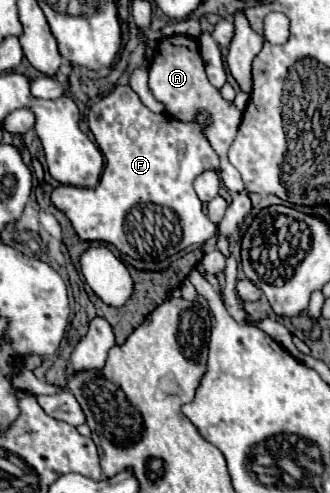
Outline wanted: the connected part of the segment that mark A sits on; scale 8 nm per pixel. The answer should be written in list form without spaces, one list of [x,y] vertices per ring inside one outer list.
[[[190,36],[162,38],[158,42],[158,54],[154,54],[154,58],[150,62],[148,86],[150,86],[150,92],[156,96],[156,100],[162,102],[166,112],[172,114],[174,118],[188,122],[196,116],[198,110],[206,112],[212,118],[212,124],[204,130],[204,134],[206,134],[210,146],[220,156],[220,178],[230,192],[244,192],[244,182],[240,180],[240,172],[236,172],[236,168],[228,160],[228,148],[238,132],[242,112],[234,106],[234,102],[224,100],[220,90],[208,82],[206,72],[204,72],[204,62],[198,52],[198,42]]]

